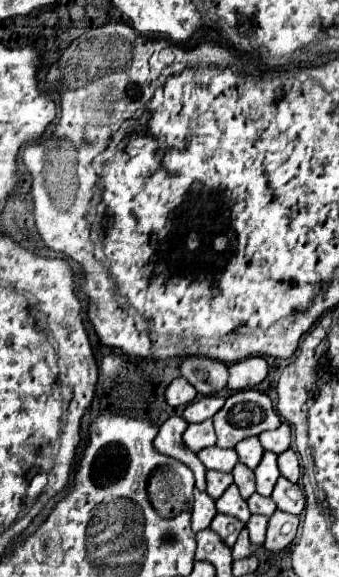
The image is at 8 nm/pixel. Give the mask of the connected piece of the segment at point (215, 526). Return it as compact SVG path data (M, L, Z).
M217 514L211 522L211 530L217 532L221 536L221 540L227 544L227 546L233 546L239 532L243 530L245 524L241 524L237 518L233 516L225 516L225 514Z

